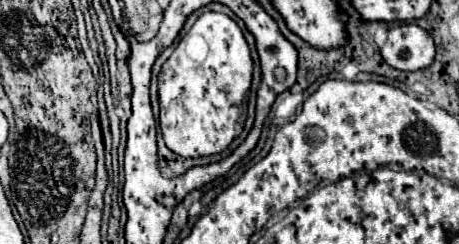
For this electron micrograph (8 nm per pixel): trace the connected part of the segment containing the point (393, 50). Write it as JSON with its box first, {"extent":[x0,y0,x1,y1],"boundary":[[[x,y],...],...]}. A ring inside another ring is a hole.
{"extent":[381,23,435,69],"boundary":[[[401,23],[389,29],[381,55],[393,69],[427,69],[435,59],[435,41],[427,29],[421,29],[415,23]]]}

